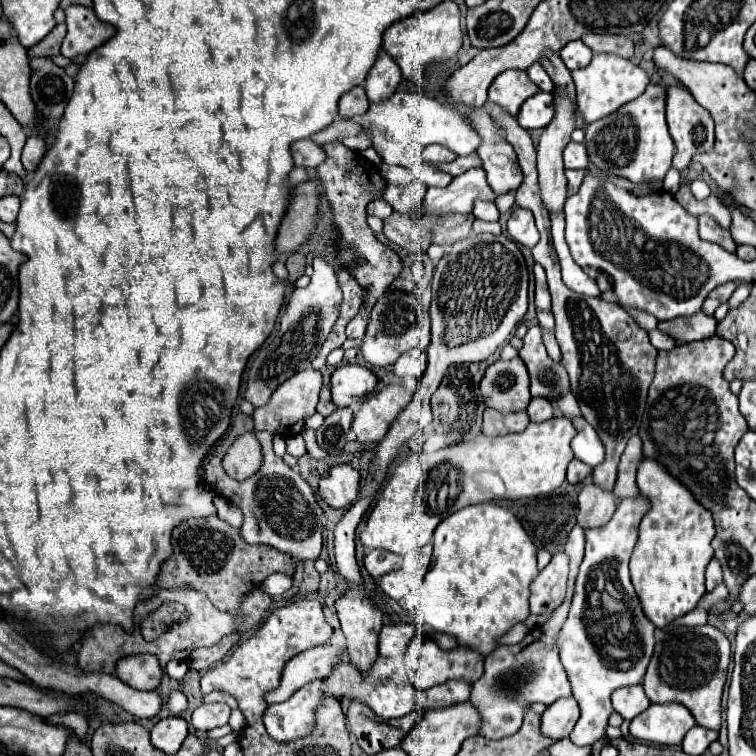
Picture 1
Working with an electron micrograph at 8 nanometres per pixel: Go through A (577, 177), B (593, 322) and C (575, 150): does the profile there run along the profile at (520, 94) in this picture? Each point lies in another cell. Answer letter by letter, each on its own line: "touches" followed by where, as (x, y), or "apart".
A: apart
B: touches (502, 108)
C: apart

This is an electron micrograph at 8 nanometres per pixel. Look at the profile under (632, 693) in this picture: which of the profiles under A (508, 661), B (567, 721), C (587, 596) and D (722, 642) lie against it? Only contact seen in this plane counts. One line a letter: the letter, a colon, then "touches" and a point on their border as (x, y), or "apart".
A: apart
B: apart
C: touches (616, 689)
D: touches (645, 693)

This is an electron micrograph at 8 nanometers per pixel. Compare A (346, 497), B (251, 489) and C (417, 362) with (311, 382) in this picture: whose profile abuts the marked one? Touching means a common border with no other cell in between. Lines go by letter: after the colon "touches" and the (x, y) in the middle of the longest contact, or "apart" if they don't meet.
A: apart
B: touches (258, 429)
C: apart

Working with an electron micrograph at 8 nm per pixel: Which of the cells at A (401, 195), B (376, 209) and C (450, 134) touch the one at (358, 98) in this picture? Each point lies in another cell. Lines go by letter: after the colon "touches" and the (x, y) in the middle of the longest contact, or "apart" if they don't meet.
A: apart
B: apart
C: touches (365, 112)

